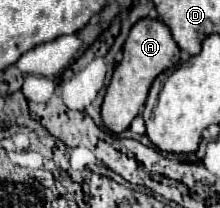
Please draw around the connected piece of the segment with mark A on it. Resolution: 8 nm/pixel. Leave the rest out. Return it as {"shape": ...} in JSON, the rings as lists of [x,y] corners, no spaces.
{"shape":[[[141,19],[139,23],[135,23],[123,45],[123,59],[115,67],[113,79],[107,87],[101,105],[101,117],[105,127],[113,133],[123,133],[129,127],[129,123],[141,113],[155,77],[163,73],[167,67],[177,65],[179,65],[179,47],[173,41],[167,25],[157,19]]]}

